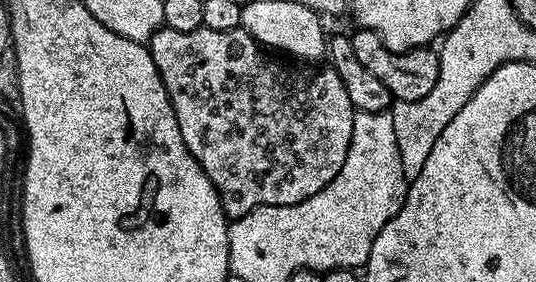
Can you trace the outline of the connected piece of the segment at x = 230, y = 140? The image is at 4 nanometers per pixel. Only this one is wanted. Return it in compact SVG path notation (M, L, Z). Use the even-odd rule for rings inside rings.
M168 27L157 28L150 36L148 47L152 54L152 62L156 62L156 70L166 87L168 98L172 102L172 110L176 114L176 122L180 126L180 134L184 138L184 146L196 158L196 162L208 174L216 194L220 198L222 208L227 217L237 218L256 210L260 206L288 206L304 202L304 198L312 198L336 174L340 174L340 166L348 158L348 146L352 142L352 122L355 110L352 106L352 98L348 98L348 90L344 90L344 82L340 82L340 74L329 66L318 68L315 72L309 72L309 67L289 68L278 60L273 60L271 53L265 47L254 40L242 27L236 30L208 30L201 27L196 30L172 30Z

